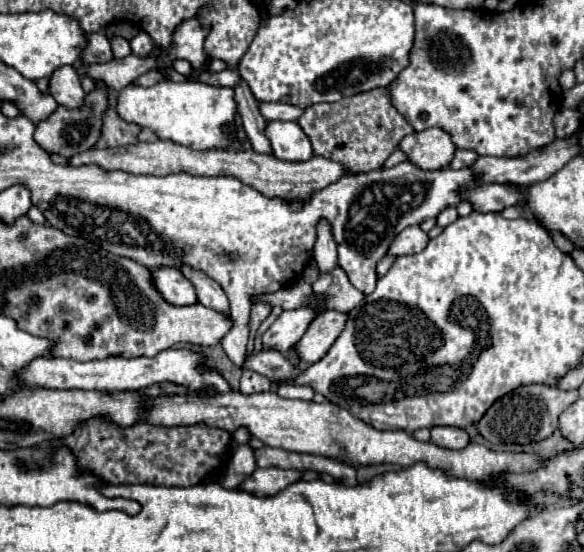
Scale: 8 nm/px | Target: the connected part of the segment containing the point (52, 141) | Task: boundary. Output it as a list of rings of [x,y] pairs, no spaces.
[[[95,81],[95,89],[85,95],[85,101],[83,101],[81,107],[67,109],[63,105],[59,105],[57,111],[47,121],[41,121],[37,125],[37,129],[35,129],[35,141],[47,153],[59,153],[63,157],[71,157],[75,153],[81,153],[81,151],[87,151],[89,147],[93,147],[101,139],[103,115],[109,109],[111,89],[107,89],[107,87],[109,85],[105,81]]]

